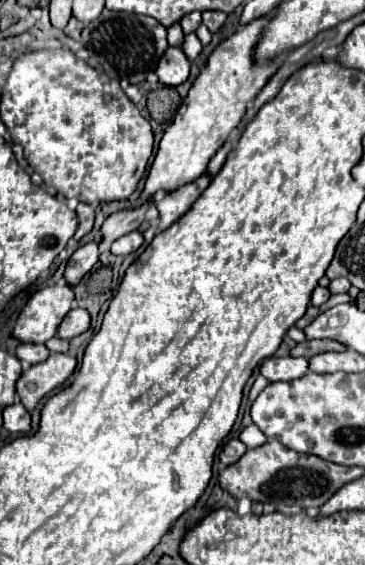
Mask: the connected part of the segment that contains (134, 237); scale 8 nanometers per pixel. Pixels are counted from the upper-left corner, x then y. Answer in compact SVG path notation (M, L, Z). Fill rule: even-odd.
M135 230L135 232L129 232L129 234L121 236L117 242L113 242L111 252L117 254L117 256L125 256L125 254L135 252L141 244L143 244L143 234Z

